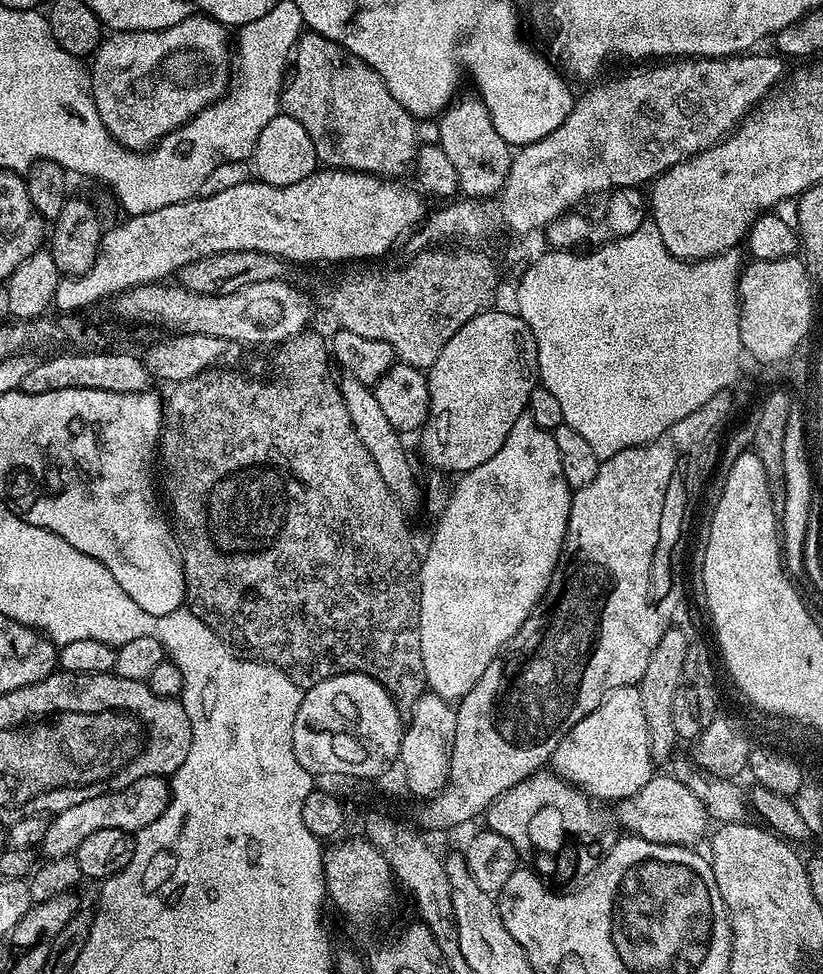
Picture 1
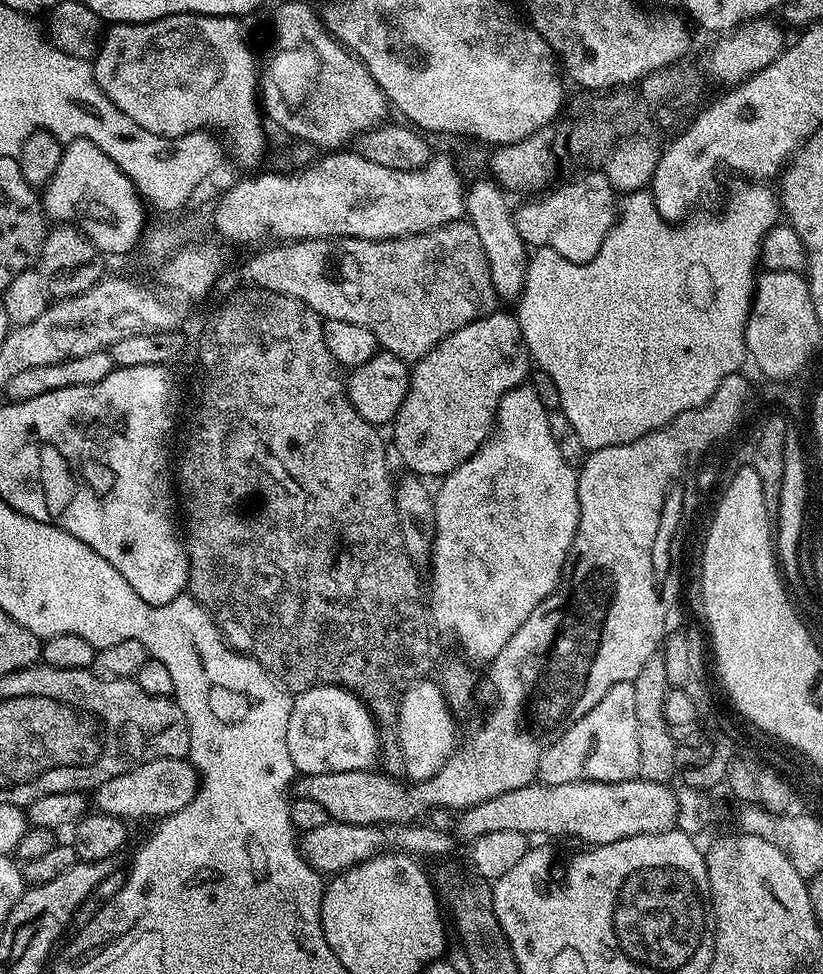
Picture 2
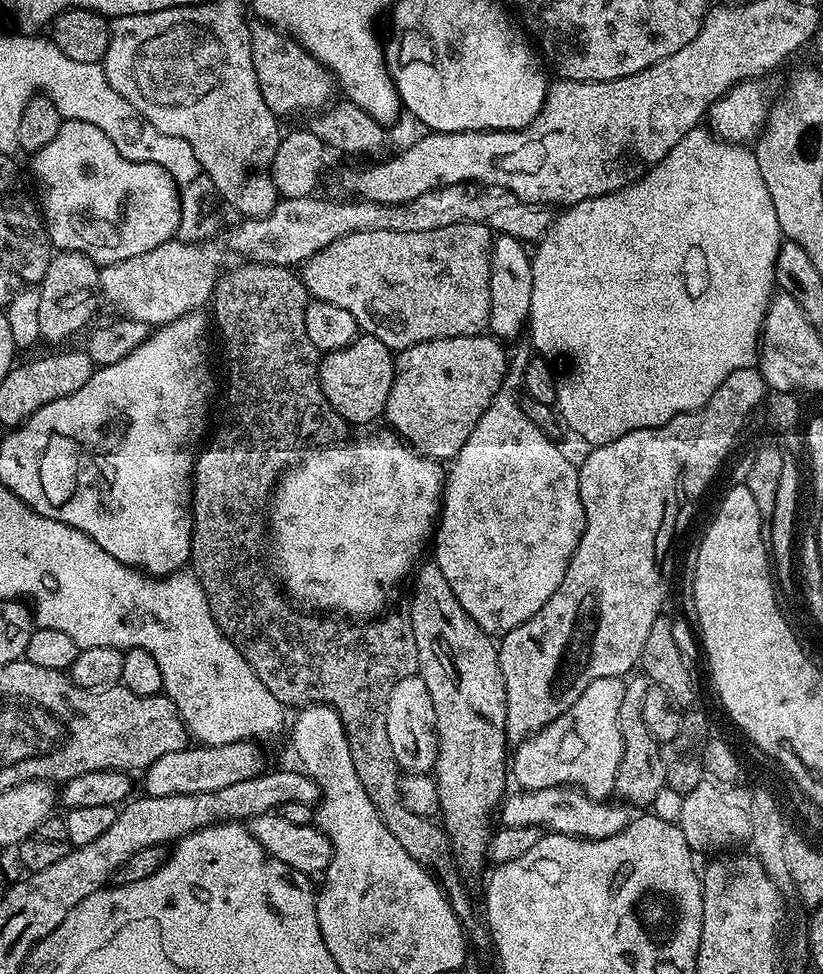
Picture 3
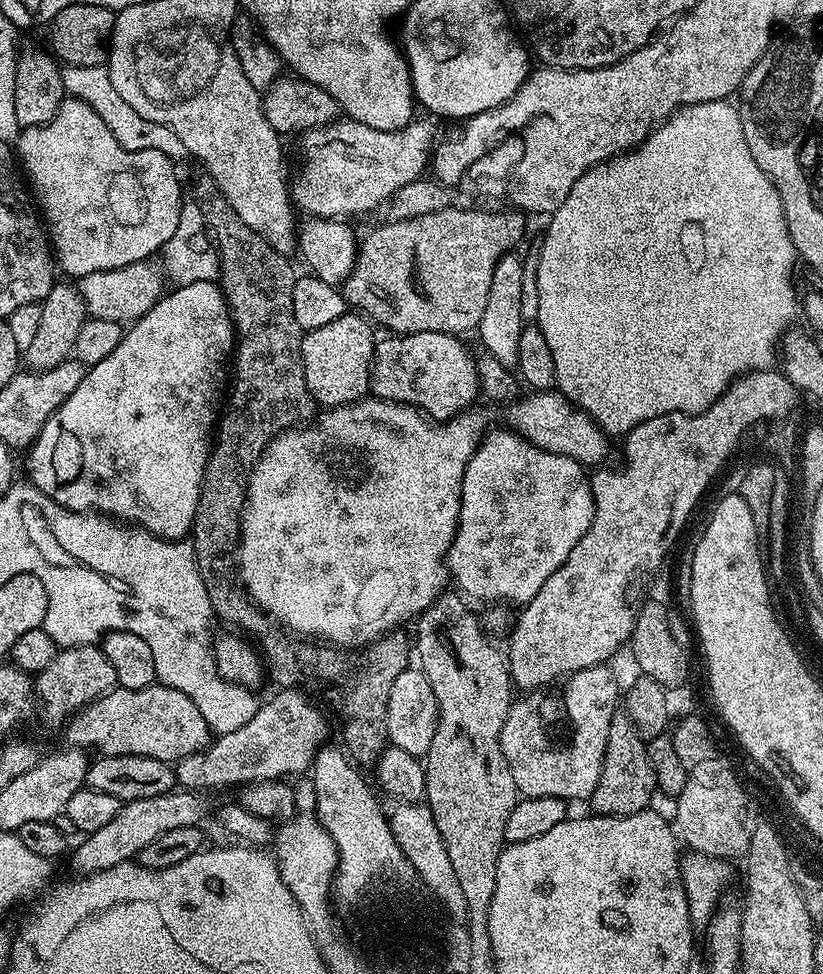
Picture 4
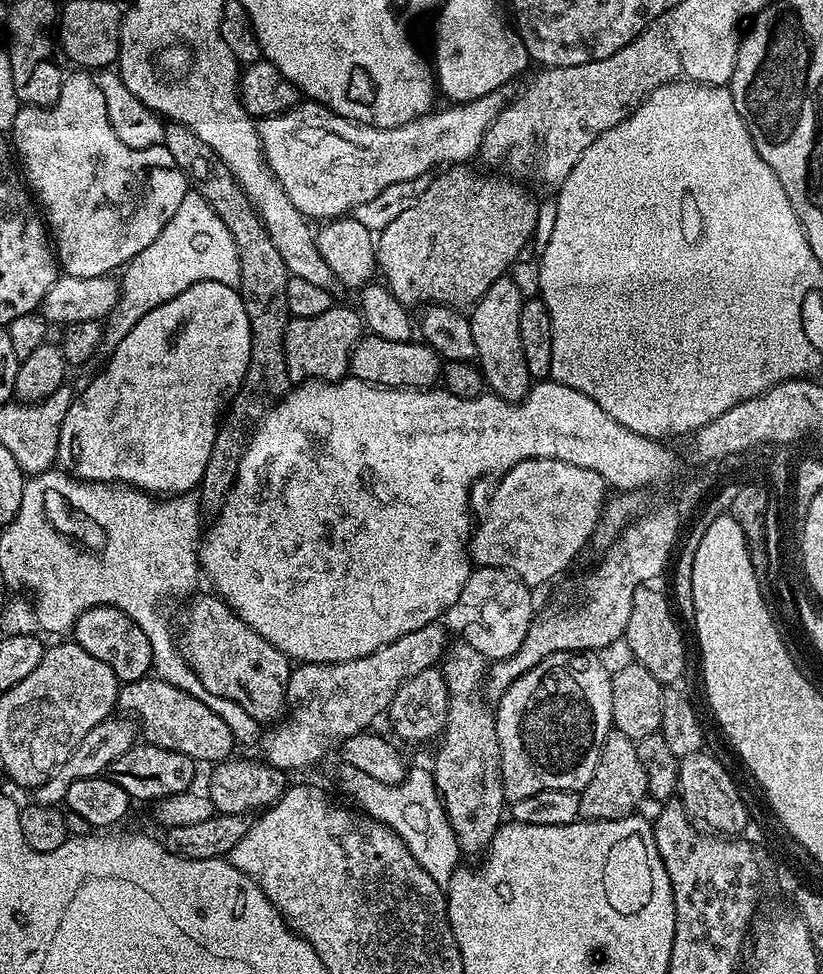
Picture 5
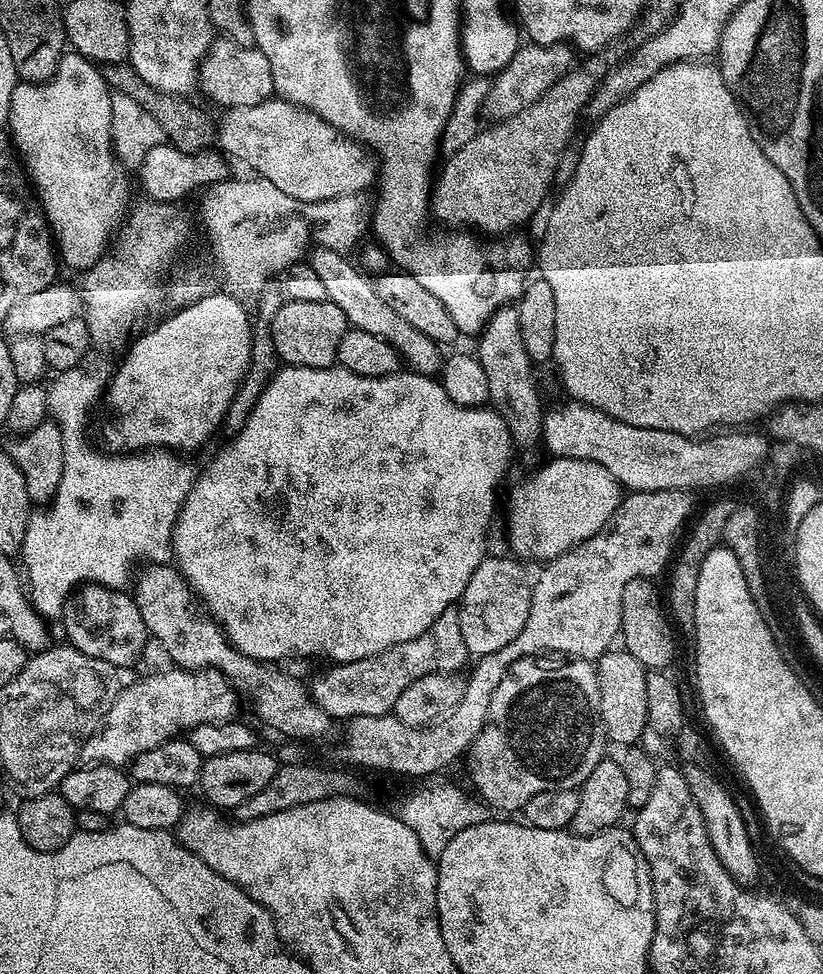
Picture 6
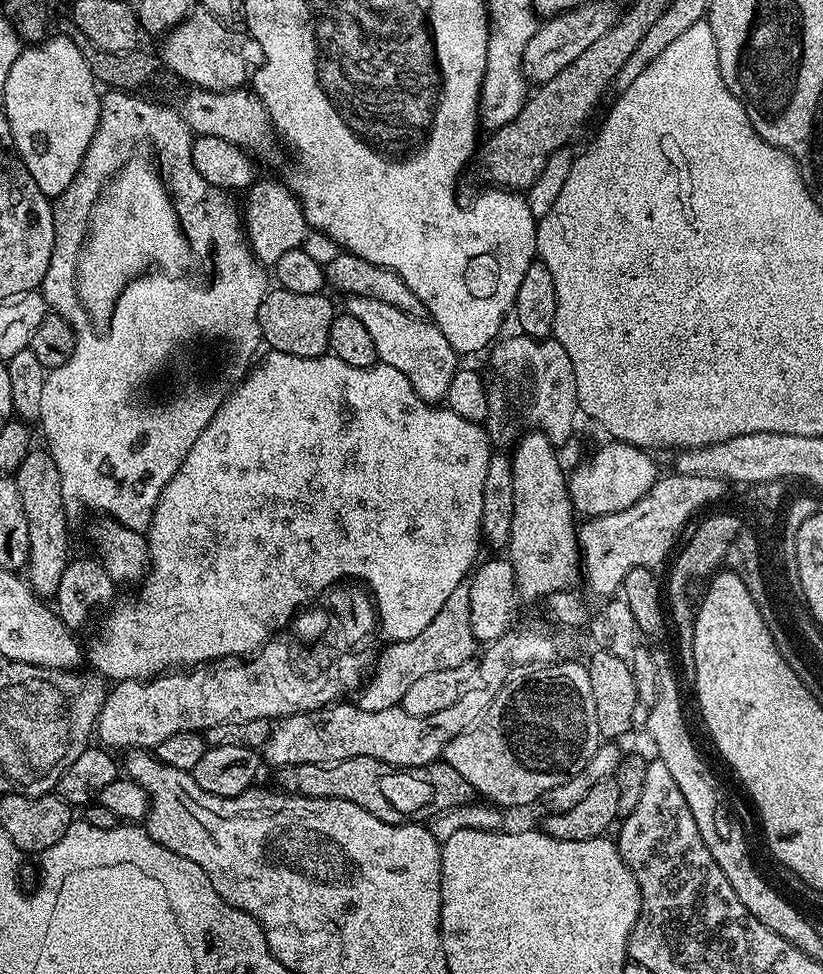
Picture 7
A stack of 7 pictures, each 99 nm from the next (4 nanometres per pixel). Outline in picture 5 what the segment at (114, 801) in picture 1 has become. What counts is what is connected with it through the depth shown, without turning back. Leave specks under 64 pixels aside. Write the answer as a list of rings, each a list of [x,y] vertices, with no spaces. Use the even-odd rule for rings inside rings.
[[[443,623],[427,624],[422,630],[410,630],[410,634],[402,634],[393,644],[374,650],[374,654],[366,654],[362,658],[354,658],[337,664],[305,664],[292,668],[288,679],[288,698],[286,715],[279,722],[273,723],[268,732],[259,737],[258,744],[264,747],[267,763],[276,768],[308,768],[324,756],[324,751],[333,744],[349,740],[351,736],[371,729],[376,719],[387,713],[392,705],[394,694],[398,694],[401,686],[414,674],[422,674],[422,670],[435,668],[441,663],[450,637],[444,633]]]

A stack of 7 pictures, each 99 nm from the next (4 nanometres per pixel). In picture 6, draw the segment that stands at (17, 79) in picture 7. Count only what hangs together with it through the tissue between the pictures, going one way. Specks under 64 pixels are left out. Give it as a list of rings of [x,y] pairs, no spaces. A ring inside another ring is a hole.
[[[65,51],[54,74],[45,83],[20,82],[11,89],[6,119],[15,151],[30,177],[40,207],[44,209],[59,259],[79,270],[91,268],[105,255],[106,245],[123,225],[130,208],[128,180],[119,168],[121,165],[112,146],[112,92],[104,81],[103,71],[85,56]]]

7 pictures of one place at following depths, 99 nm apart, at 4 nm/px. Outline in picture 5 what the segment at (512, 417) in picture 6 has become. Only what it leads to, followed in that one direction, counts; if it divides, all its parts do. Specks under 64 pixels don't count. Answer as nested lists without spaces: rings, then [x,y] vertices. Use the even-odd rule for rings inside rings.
[[[508,274],[498,277],[490,286],[490,290],[486,290],[484,297],[476,301],[471,309],[473,312],[470,313],[469,326],[474,336],[475,359],[478,361],[479,371],[483,376],[483,383],[486,385],[487,391],[504,400],[519,402],[532,387],[534,378],[530,374],[530,370],[526,370],[526,358],[522,358],[522,338],[518,338],[518,314],[522,314],[526,296],[525,293],[520,293],[519,286],[510,277],[511,275]]]

